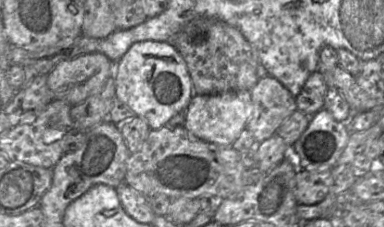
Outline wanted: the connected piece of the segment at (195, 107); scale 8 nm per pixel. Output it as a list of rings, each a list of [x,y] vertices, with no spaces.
[[[249,90],[210,95],[193,94],[186,108],[183,126],[197,138],[222,146],[231,146],[241,131],[246,128],[251,114],[252,96]]]

